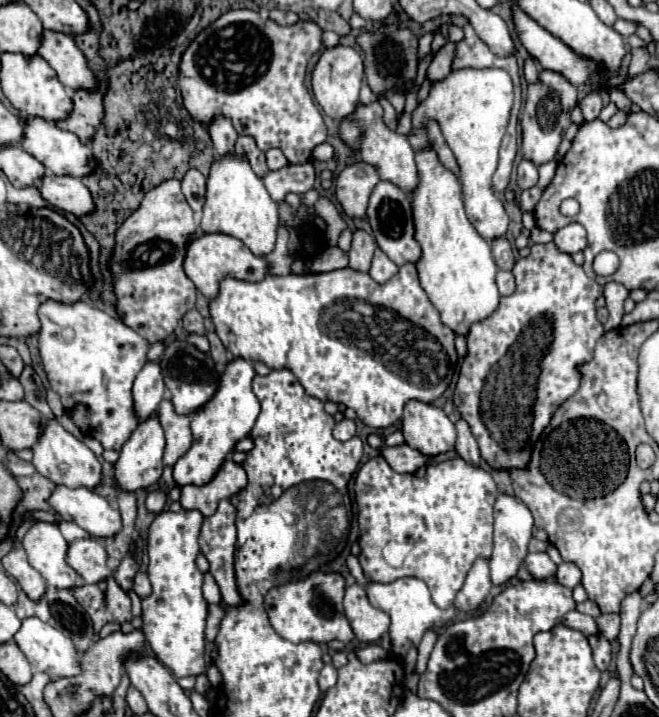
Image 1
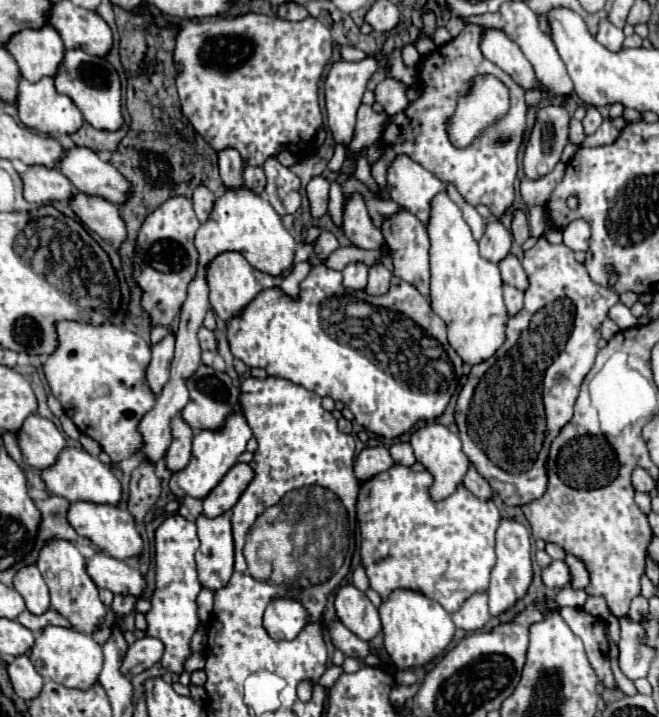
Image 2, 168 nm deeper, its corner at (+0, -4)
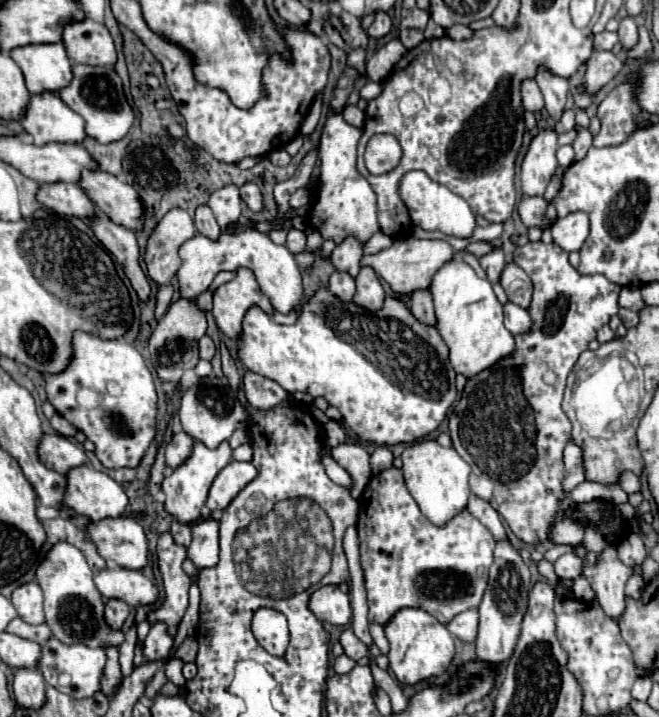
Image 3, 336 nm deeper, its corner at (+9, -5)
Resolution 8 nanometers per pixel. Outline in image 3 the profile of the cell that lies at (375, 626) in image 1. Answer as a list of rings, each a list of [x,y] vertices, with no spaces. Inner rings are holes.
[[[324,585],[310,595],[308,609],[320,619],[332,625],[346,625],[352,621],[350,597],[336,585]]]

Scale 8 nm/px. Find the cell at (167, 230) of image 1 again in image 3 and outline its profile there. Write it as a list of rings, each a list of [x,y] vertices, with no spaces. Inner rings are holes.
[[[184,209],[168,211],[164,215],[162,223],[158,223],[158,227],[154,229],[154,235],[150,235],[144,255],[152,281],[156,281],[158,285],[166,285],[170,283],[170,279],[174,279],[182,263],[178,249],[194,235],[194,221]]]

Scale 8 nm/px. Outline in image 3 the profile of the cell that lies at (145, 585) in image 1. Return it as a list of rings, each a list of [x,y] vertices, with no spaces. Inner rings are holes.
[[[136,625],[126,633],[126,641],[118,647],[118,661],[120,661],[120,671],[122,671],[122,677],[128,677],[130,671],[134,669],[132,665],[132,659],[134,659],[134,649],[136,649]]]

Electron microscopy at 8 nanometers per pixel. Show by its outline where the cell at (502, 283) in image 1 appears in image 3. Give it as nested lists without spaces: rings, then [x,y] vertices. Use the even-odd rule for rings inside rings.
[[[514,303],[504,305],[504,323],[506,323],[506,329],[512,331],[514,335],[524,335],[524,333],[530,333],[532,329],[530,313]]]

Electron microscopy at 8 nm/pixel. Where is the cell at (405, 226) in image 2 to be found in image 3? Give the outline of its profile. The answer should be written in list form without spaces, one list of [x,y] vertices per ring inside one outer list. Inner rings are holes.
[[[418,291],[418,295],[414,295],[414,299],[410,299],[410,309],[412,309],[412,315],[420,323],[436,325],[436,313],[434,313],[432,297],[428,291]]]

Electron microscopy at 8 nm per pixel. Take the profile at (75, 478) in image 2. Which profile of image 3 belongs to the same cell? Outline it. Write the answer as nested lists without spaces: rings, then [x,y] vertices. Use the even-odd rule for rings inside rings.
[[[92,465],[76,467],[66,475],[66,505],[92,521],[106,517],[120,517],[128,505],[126,491],[106,473],[96,471]]]

